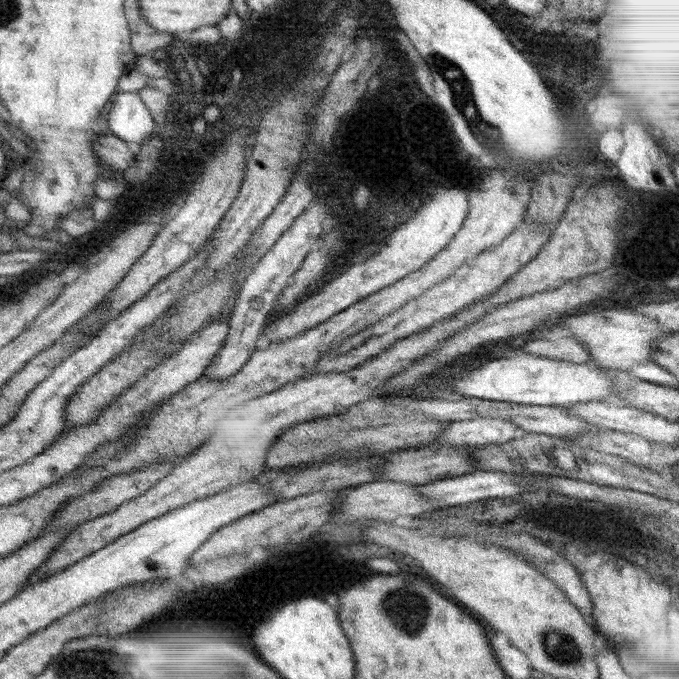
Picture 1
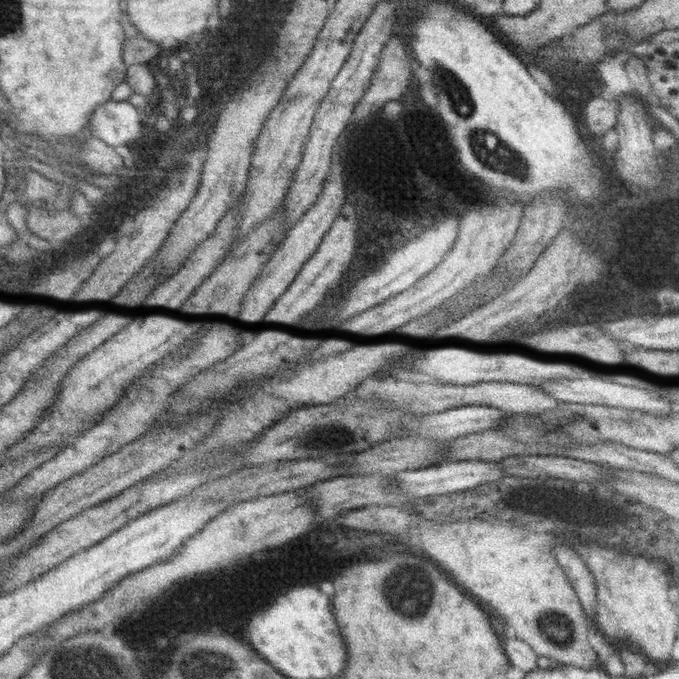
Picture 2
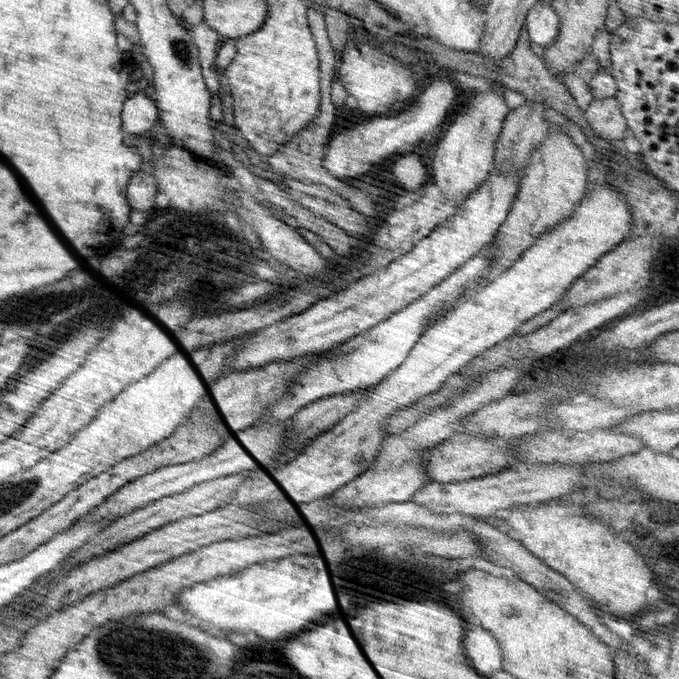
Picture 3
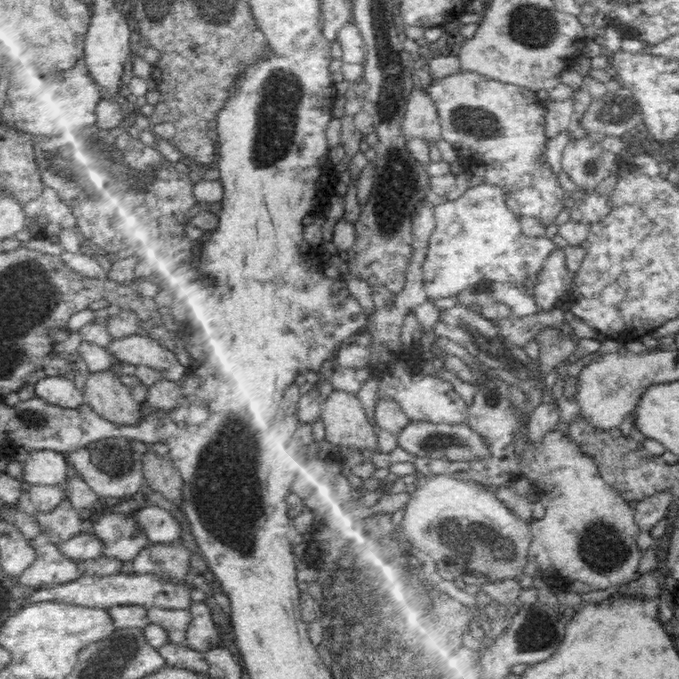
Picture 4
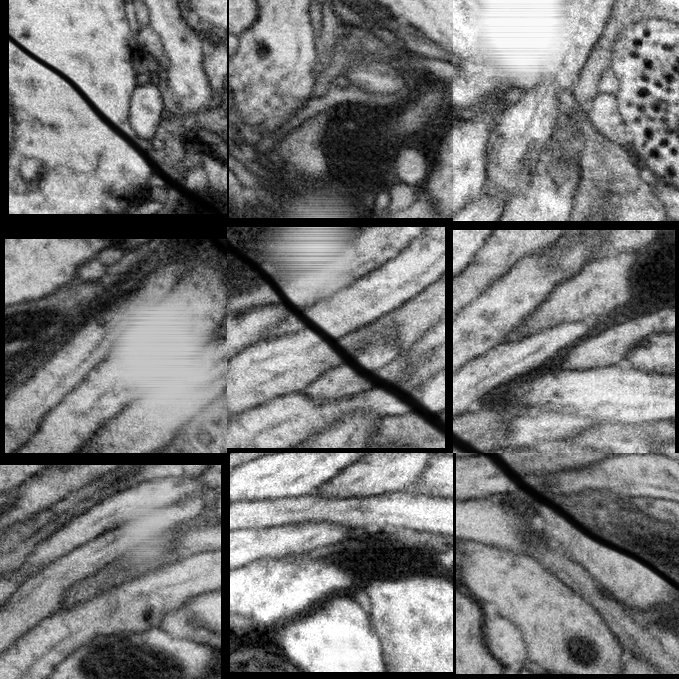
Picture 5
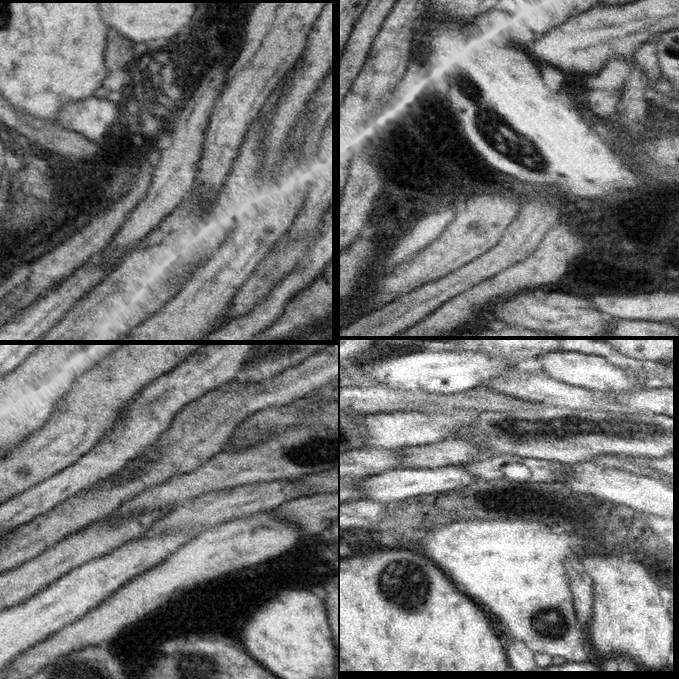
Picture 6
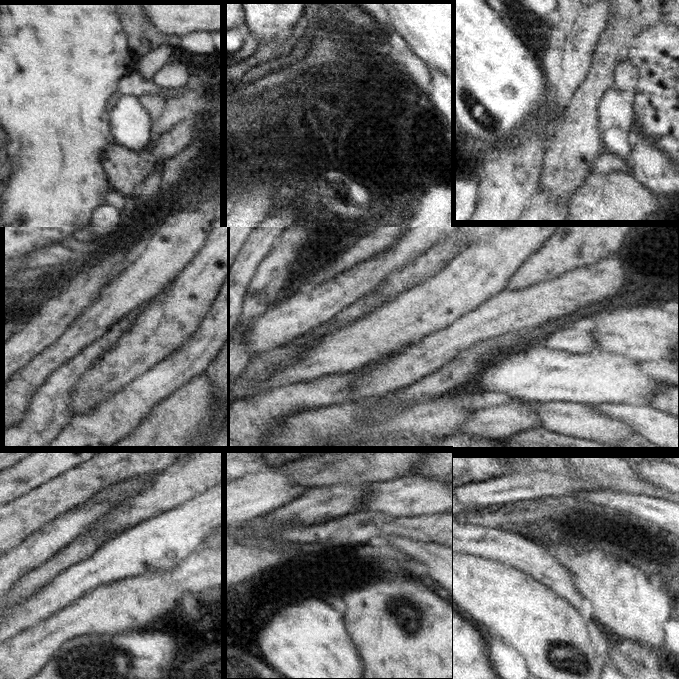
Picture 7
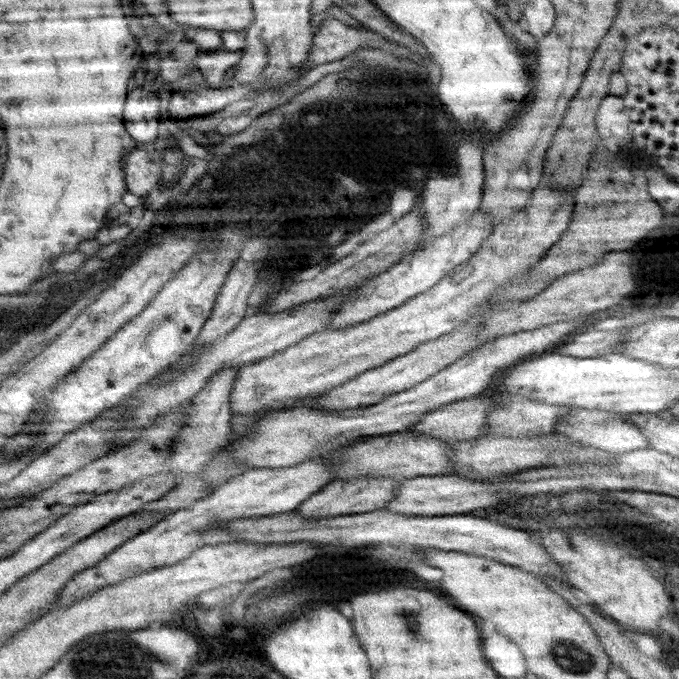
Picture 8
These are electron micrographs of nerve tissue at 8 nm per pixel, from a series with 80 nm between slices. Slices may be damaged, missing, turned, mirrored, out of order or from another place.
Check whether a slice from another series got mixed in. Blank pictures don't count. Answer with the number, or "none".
4

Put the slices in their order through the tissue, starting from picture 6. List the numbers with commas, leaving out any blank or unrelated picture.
6, 2, 1, 7, 8, 5, 3

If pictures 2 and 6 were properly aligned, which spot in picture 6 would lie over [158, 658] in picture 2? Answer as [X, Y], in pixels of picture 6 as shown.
[160, 665]

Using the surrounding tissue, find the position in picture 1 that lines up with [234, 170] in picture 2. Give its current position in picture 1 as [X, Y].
[235, 163]

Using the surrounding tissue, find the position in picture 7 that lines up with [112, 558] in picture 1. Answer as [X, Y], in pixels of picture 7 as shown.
[106, 557]

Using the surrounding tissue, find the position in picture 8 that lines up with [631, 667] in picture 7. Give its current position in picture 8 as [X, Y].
[631, 663]

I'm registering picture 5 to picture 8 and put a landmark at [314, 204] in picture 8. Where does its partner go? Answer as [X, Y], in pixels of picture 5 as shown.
[309, 205]

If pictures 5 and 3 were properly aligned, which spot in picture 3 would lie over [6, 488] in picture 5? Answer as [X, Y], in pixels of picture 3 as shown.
[16, 474]

